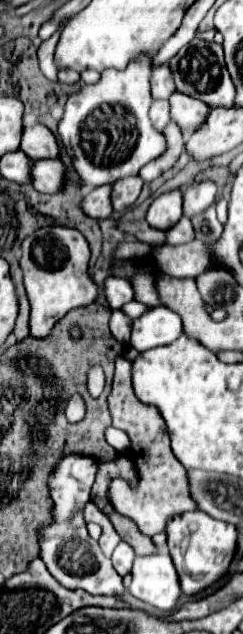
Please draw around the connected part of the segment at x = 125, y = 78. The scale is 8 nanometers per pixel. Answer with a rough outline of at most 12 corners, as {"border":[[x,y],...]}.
{"border":[[153,57],[69,97],[57,133],[81,187],[167,151],[149,121]]}

